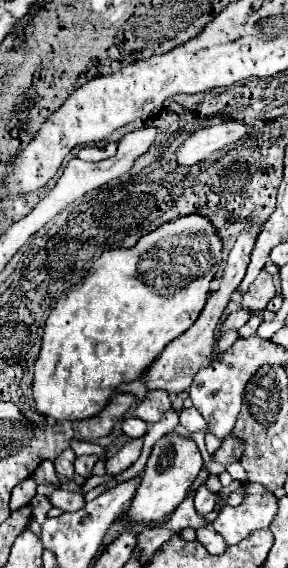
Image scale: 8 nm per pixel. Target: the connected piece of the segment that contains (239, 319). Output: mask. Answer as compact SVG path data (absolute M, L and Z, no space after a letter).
M238 309L238 311L234 311L234 313L230 313L230 315L226 317L224 329L240 329L248 319L250 319L250 311Z

